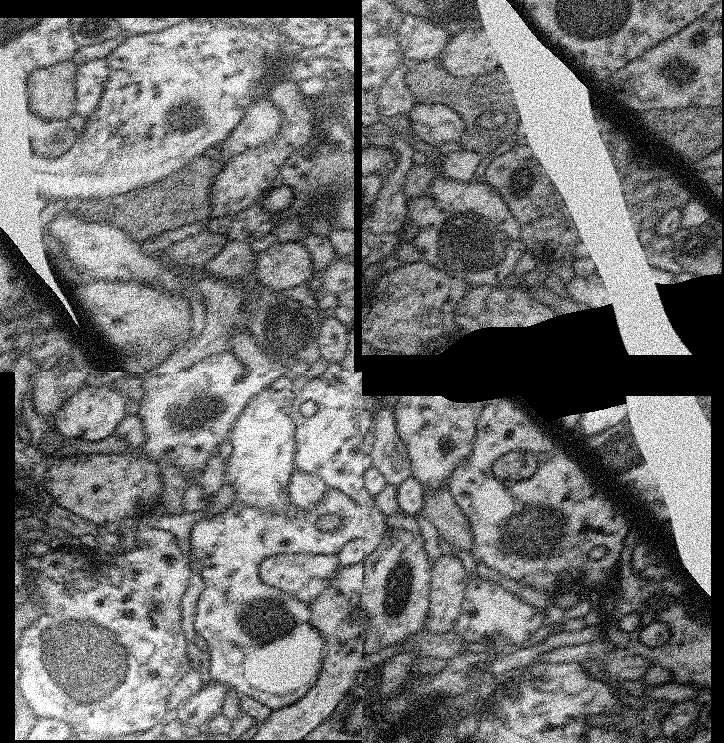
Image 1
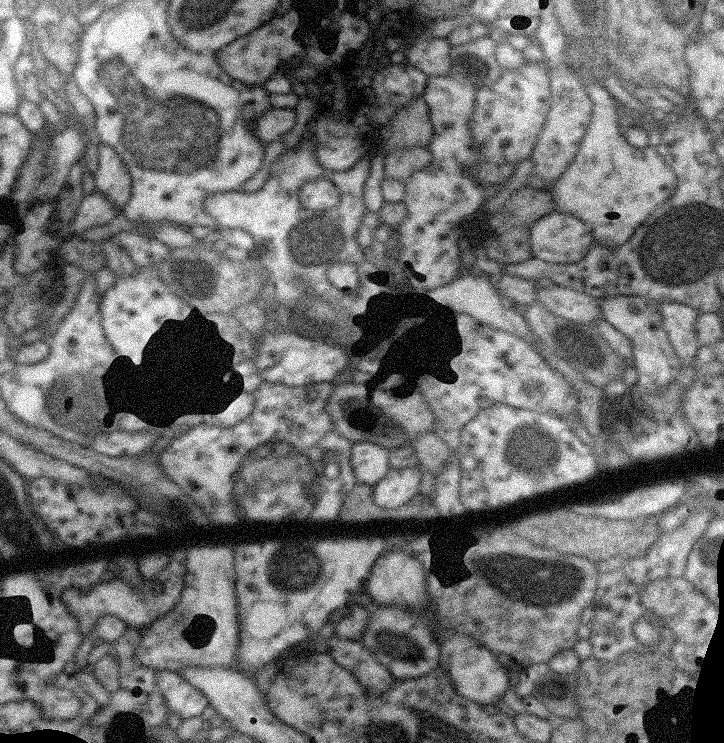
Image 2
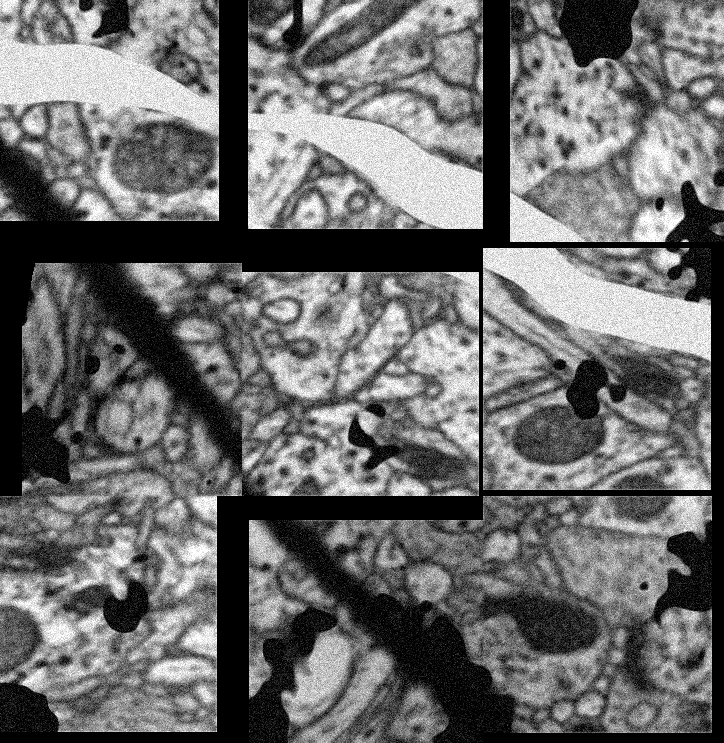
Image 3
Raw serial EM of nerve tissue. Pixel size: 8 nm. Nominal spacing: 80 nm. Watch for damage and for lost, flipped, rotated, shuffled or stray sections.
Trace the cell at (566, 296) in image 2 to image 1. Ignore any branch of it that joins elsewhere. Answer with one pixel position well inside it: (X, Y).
(285, 265)

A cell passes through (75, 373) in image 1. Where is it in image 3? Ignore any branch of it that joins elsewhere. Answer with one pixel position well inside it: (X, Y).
(110, 356)

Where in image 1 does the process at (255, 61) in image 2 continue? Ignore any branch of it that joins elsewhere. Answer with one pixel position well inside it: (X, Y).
(629, 474)

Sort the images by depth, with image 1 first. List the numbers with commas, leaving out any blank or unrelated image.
1, 3, 2

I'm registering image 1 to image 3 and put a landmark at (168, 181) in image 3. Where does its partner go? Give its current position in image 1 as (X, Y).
(542, 552)

